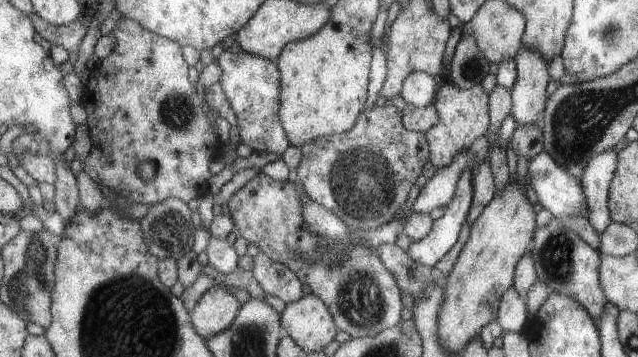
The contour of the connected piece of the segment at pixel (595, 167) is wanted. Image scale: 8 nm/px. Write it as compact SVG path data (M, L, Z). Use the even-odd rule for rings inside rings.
M608 150L592 155L582 171L579 183L587 197L587 221L598 234L610 223L610 209L607 199L610 196L610 184L615 174L616 150Z

